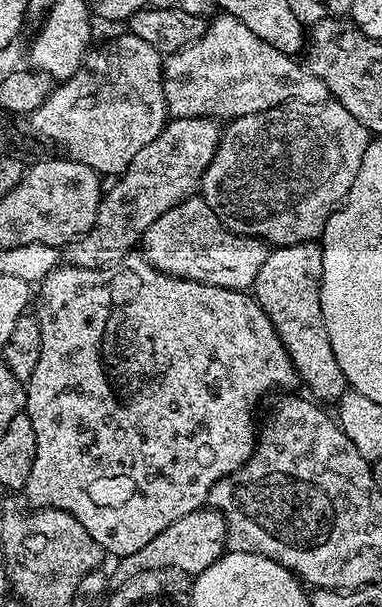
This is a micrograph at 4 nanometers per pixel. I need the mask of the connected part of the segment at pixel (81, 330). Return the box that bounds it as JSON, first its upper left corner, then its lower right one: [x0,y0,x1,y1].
[25,253,297,557]

